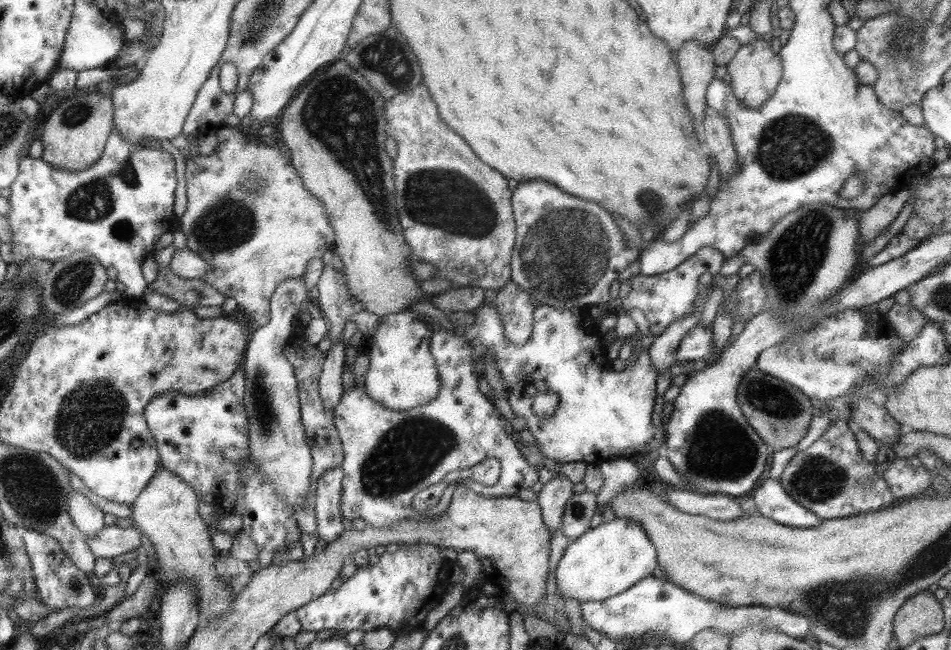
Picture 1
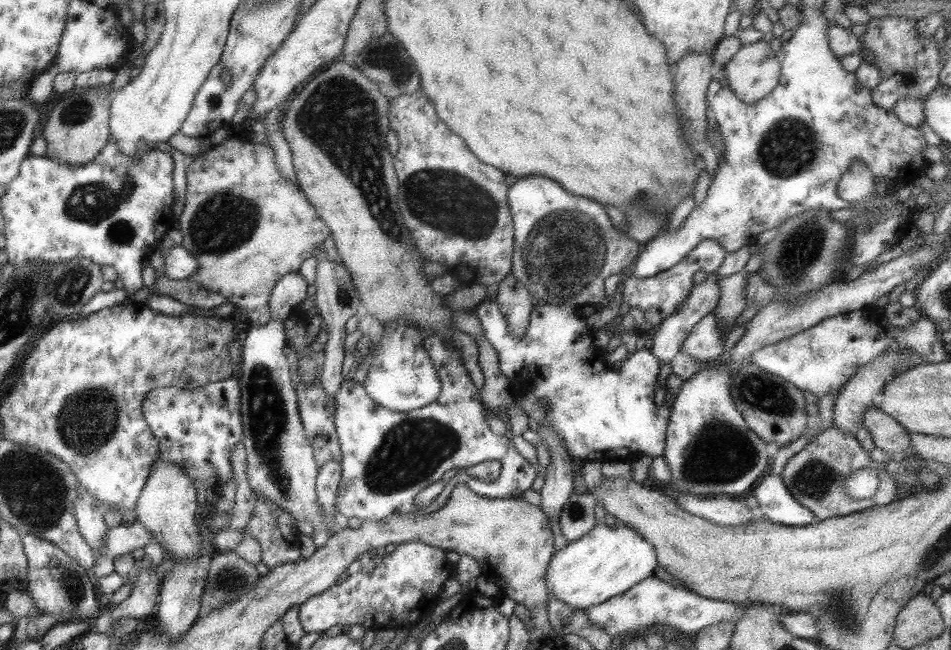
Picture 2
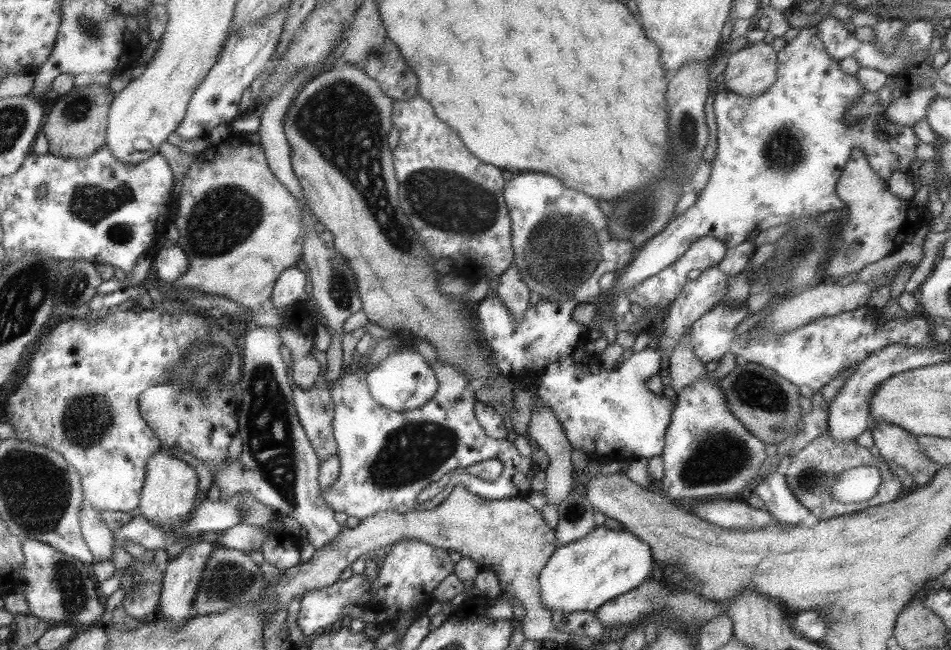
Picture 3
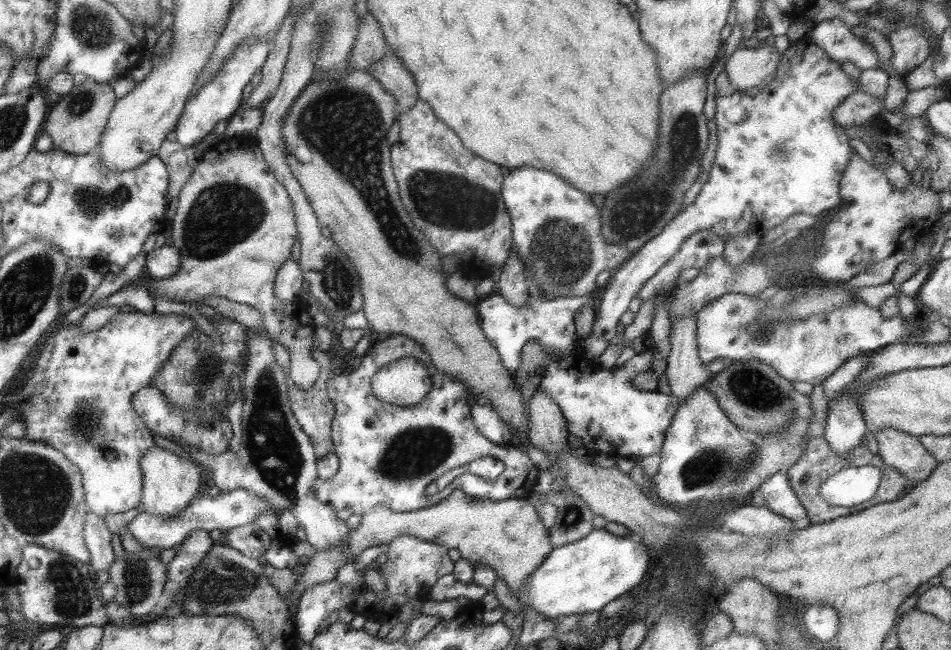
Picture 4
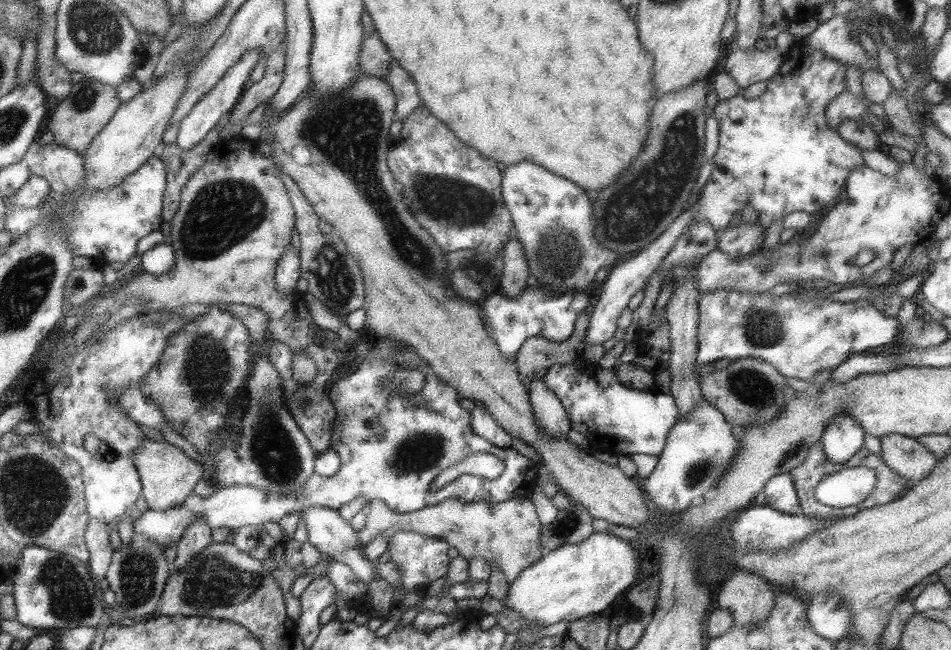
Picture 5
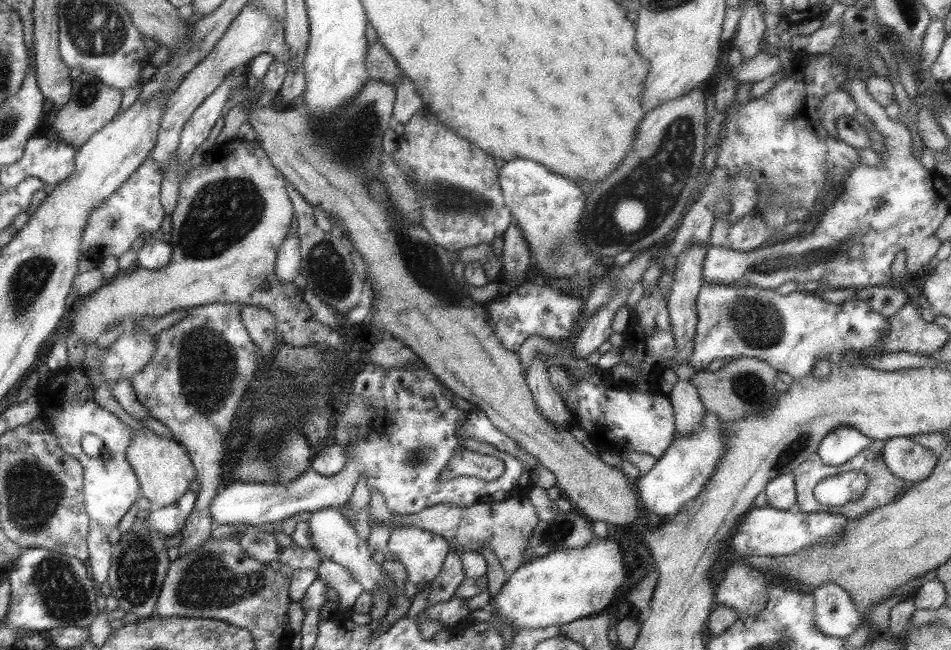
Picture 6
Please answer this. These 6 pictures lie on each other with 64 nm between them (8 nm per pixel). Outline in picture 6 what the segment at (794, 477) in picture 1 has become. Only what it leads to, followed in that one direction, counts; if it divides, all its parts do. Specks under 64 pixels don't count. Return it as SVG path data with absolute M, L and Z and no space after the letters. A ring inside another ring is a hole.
M869 448L863 450L863 452L859 452L859 454L855 454L855 456L851 458L851 464L845 466L845 468L831 468L831 466L823 464L821 458L819 458L817 454L811 454L811 456L809 456L803 464L799 464L791 474L795 476L795 498L797 498L797 510L799 510L799 512L803 512L803 514L817 514L817 512L841 514L841 516L847 518L847 522L849 522L849 520L855 520L855 518L859 518L859 516L863 516L865 512L871 512L873 508L881 508L881 506L891 504L891 502L897 498L899 490L903 488L903 480L897 478L897 476L893 476L893 474L889 472L889 468L885 466L883 458L881 458L877 452L871 452ZM849 468L865 468L867 474L869 474L869 486L867 486L863 498L857 500L857 502L843 504L843 506L833 506L833 508L829 508L829 506L821 506L821 504L815 500L815 496L813 496L813 488L815 488L823 478L827 478L827 476L835 476L835 474L839 474L841 470L849 470Z

